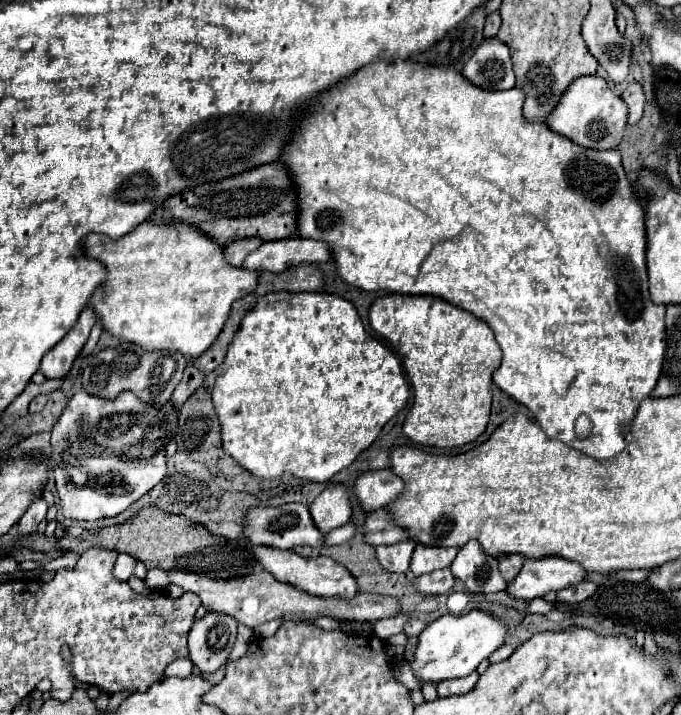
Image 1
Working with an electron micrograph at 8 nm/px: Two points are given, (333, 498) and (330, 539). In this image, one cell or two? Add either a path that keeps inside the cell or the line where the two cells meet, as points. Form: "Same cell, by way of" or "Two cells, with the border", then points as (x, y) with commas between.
Two cells, with the border (326, 534), (329, 533), (329, 531), (338, 529), (339, 527), (342, 527), (343, 525), (346, 525), (347, 523), (351, 522)

